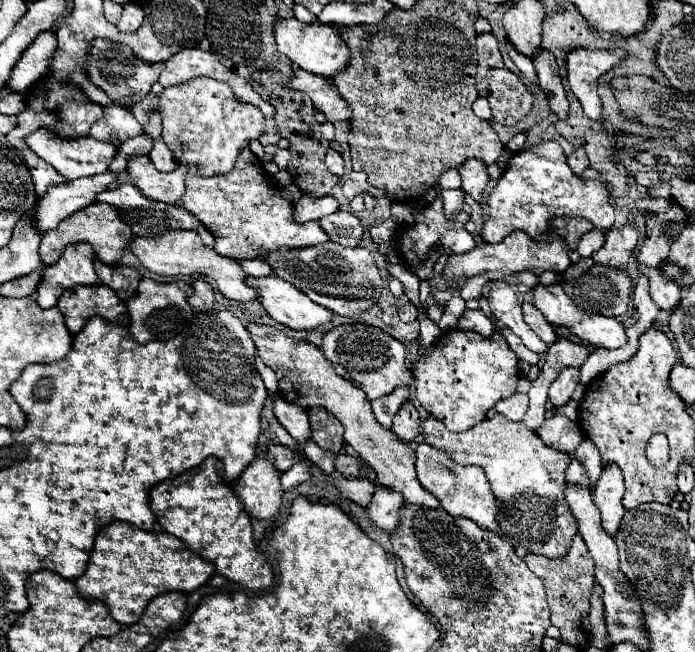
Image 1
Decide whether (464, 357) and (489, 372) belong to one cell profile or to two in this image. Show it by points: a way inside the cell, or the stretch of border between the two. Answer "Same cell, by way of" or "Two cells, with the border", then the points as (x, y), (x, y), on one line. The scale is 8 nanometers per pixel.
Same cell, by way of (476, 366)

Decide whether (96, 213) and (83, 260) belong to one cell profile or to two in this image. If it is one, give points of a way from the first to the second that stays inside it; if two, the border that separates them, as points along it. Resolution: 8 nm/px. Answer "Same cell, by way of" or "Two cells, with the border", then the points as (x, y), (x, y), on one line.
Two cells, with the border (46, 265), (58, 262), (68, 245), (78, 243), (90, 244), (91, 248), (95, 251), (96, 259)

